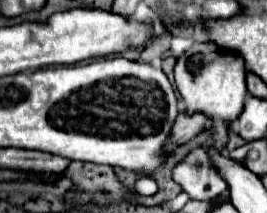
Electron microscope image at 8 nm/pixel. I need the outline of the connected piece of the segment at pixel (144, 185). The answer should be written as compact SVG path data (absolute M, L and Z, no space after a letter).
M143 176L143 178L137 180L137 184L135 184L135 192L143 194L143 196L155 194L155 192L157 192L157 184L155 184L155 180L151 180L149 176Z

